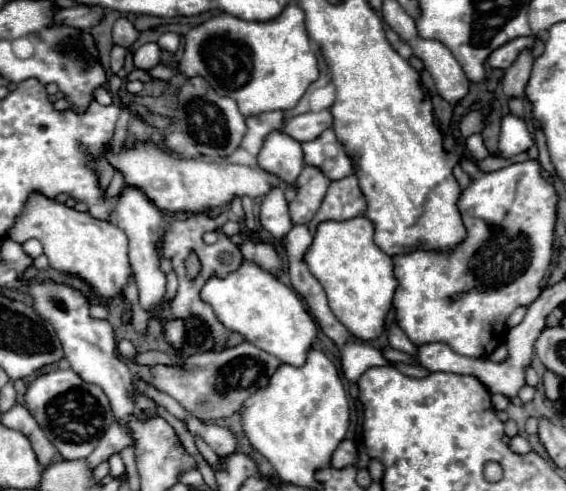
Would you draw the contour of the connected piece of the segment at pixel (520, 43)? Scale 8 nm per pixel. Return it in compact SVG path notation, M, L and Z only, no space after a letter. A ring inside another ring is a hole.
M530 36L530 38L514 38L514 40L506 42L504 46L496 48L496 50L488 56L488 64L490 64L492 68L502 68L502 70L506 70L506 68L510 68L510 64L518 58L518 54L520 54L526 46L534 46L534 42L536 42L534 36Z

